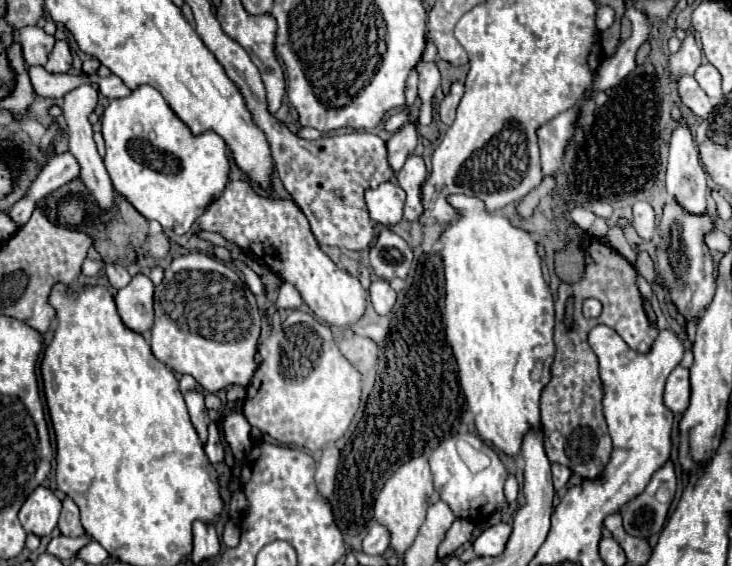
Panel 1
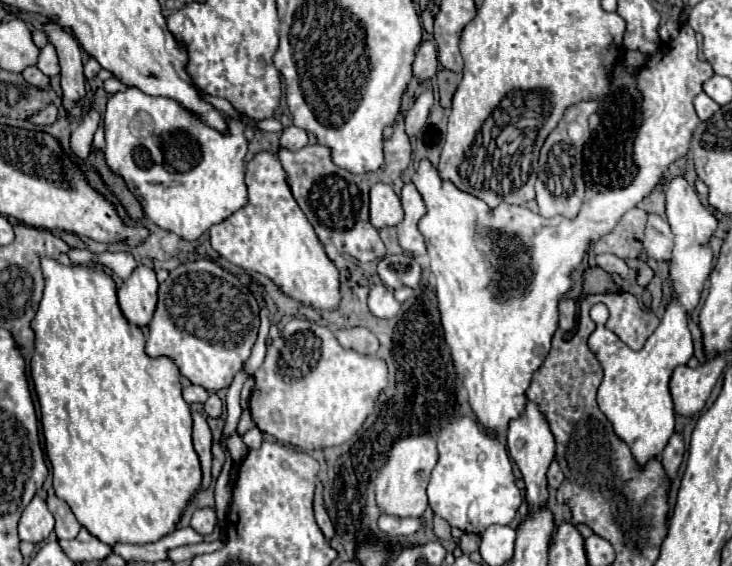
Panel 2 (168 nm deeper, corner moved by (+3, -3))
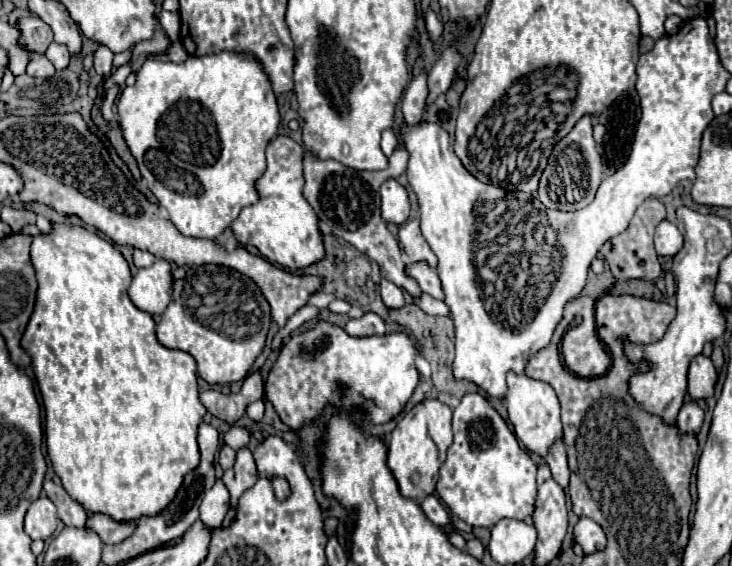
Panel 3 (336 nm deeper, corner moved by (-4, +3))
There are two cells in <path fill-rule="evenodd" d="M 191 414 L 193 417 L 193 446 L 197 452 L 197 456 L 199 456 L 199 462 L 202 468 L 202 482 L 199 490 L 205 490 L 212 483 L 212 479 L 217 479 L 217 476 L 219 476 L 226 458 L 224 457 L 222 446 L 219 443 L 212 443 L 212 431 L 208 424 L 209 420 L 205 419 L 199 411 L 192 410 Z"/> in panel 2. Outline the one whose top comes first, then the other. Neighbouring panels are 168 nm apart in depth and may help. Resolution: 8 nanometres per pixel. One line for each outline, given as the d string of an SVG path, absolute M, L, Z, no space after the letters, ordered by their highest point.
M191 411L193 419L193 446L199 456L202 468L202 482L199 490L205 490L212 482L212 431L209 420L205 419L199 411Z
M212 443L212 479L217 479L225 462L224 451L219 443Z

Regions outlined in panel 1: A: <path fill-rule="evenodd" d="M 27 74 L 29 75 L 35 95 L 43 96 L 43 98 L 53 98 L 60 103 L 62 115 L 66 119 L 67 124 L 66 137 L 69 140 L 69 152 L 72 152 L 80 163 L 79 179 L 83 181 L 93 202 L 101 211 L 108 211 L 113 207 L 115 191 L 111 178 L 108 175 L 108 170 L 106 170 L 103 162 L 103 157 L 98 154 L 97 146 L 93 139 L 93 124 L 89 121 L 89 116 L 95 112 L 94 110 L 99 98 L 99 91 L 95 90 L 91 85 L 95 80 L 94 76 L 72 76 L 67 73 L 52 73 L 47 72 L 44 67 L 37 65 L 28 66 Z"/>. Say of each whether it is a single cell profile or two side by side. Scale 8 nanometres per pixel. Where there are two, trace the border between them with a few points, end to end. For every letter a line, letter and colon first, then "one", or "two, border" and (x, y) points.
A: two, border (90, 83), (82, 82), (70, 89), (62, 97), (61, 102)

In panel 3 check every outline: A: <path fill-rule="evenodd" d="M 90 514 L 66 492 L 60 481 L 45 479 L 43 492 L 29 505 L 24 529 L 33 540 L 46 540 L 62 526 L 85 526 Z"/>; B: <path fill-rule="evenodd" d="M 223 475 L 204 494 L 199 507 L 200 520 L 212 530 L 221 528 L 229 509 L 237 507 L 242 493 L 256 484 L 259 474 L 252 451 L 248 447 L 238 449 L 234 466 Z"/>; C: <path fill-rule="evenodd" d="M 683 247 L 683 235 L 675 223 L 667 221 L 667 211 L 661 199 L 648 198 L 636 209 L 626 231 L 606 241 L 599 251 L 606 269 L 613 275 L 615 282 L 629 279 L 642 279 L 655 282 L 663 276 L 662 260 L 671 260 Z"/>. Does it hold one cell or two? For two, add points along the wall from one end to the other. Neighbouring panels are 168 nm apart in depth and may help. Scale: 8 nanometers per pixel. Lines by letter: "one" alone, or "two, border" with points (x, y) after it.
A: two, border (43, 492), (55, 506), (61, 524)
B: two, border (222, 478), (229, 492), (231, 507)
C: two, border (666, 220), (663, 220), (655, 228), (652, 237), (654, 250), (662, 259)

